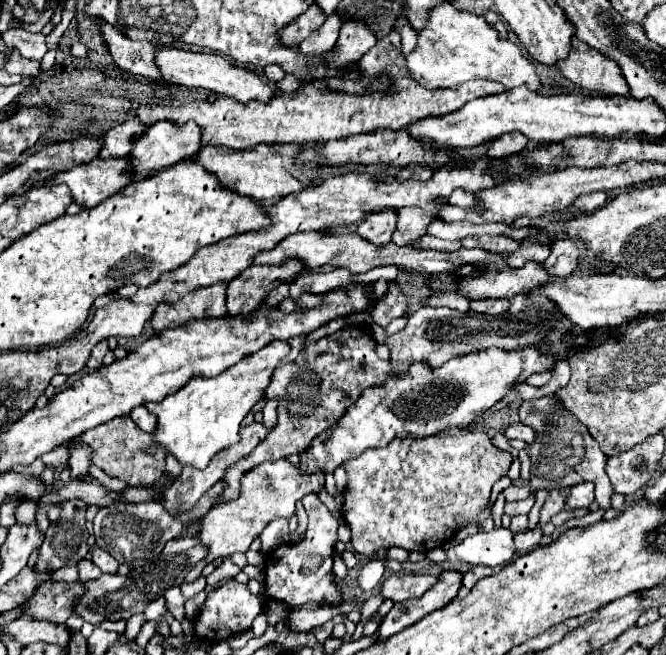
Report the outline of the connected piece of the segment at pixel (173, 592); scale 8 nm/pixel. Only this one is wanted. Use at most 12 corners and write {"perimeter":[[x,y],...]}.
{"perimeter":[[179,586],[165,592],[166,606],[184,634],[193,634],[194,624],[184,620],[184,603]]}

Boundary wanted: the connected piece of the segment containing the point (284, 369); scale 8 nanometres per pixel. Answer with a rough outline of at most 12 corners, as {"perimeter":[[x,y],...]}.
{"perimeter":[[367,325],[307,343],[275,369],[277,427],[227,469],[303,453],[391,365]]}

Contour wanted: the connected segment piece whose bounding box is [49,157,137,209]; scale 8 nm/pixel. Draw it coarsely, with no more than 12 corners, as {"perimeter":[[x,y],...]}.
{"perimeter":[[127,157],[93,159],[63,171],[73,203],[93,209],[135,179]]}

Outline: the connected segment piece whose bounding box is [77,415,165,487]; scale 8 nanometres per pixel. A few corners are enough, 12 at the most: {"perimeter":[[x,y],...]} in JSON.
{"perimeter":[[129,415],[85,431],[93,463],[129,487],[151,487],[163,451]]}

